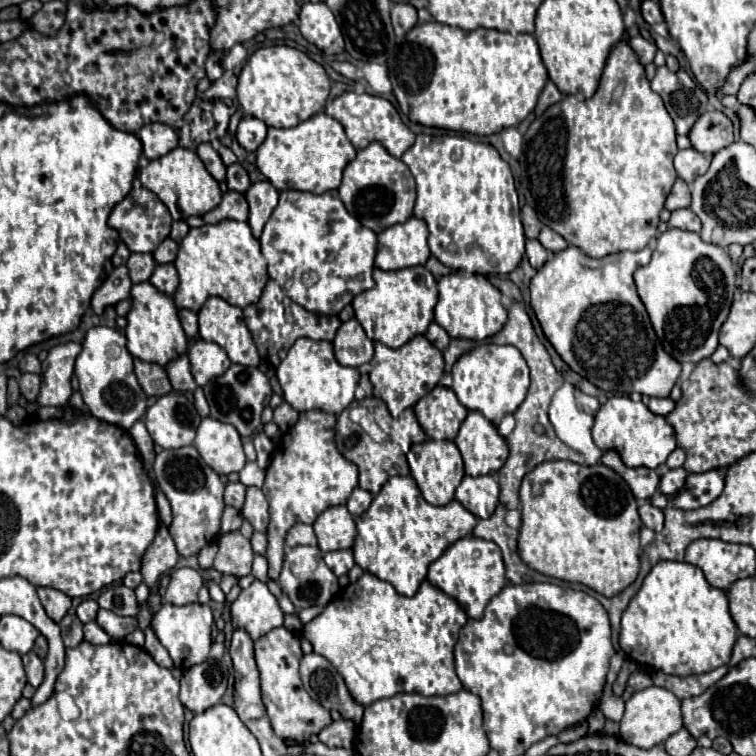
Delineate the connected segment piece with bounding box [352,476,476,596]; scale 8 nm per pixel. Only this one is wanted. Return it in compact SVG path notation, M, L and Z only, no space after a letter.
M412 476L390 478L374 496L370 508L354 522L358 530L352 548L356 564L364 572L390 582L404 596L414 596L426 578L428 566L454 542L470 536L476 526L476 518L456 500L446 506L428 504Z

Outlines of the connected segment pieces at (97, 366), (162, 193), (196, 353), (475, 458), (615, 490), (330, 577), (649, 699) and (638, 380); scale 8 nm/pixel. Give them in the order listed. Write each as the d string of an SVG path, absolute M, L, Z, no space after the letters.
M108 326L92 328L82 342L80 356L76 358L76 378L86 408L98 420L116 424L124 430L130 430L132 424L144 416L148 406L148 398L134 376L132 362L134 358L126 350L126 336Z
M174 148L166 156L158 160L150 160L138 174L142 186L154 192L170 210L172 220L186 220L190 216L204 216L206 212L214 210L222 198L218 182L208 174L202 166L202 160L196 152L186 148Z
M196 340L196 344L188 350L188 358L192 376L198 386L204 386L206 382L222 376L232 364L226 350L206 340Z
M468 412L454 442L462 452L468 476L494 474L508 458L506 440L498 434L496 426L478 412Z
M550 460L538 464L526 474L520 486L522 528L518 536L520 558L540 574L584 584L608 598L618 596L630 586L640 570L640 516L632 490L628 484L608 466L580 466L570 460Z
M318 546L290 548L284 556L284 566L282 566L278 582L284 588L284 592L290 596L296 610L302 610L308 606L326 606L338 590L338 578L324 564L324 558L322 558L322 552Z
M650 686L646 690L636 692L626 702L626 712L620 720L620 738L632 746L642 750L650 750L658 744L664 744L666 738L676 734L682 728L682 714L680 714L680 700L666 688Z
M568 246L566 250L554 254L554 258L550 258L530 280L530 306L542 326L544 336L550 340L560 358L594 386L606 392L618 390L630 394L634 390L648 398L668 398L680 376L680 364L662 350L632 278L636 268L650 262L650 256L652 250L644 248L638 252L618 252L594 260L582 254L582 250L576 246Z

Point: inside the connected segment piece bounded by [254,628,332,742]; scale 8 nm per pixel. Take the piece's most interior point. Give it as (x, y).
(294, 715)

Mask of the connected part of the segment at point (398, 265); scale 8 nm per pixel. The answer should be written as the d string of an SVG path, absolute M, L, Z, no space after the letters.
M412 216L410 220L394 224L378 234L374 266L384 272L426 264L428 258L428 228L420 218Z

